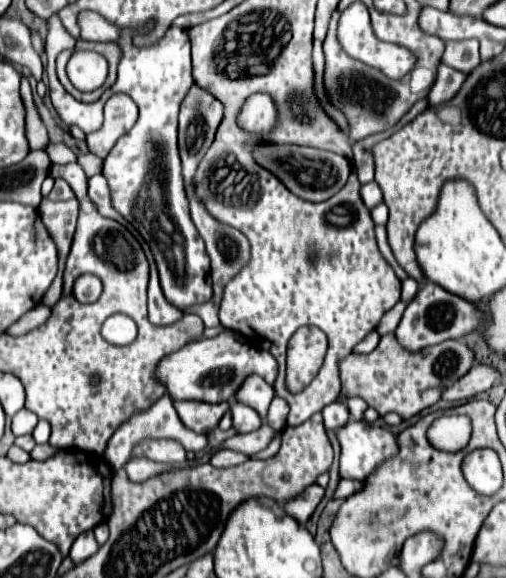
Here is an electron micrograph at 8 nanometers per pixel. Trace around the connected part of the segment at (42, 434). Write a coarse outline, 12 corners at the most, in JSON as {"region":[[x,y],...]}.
{"region":[[39,420],[33,438],[37,444],[49,442],[49,424]]}

